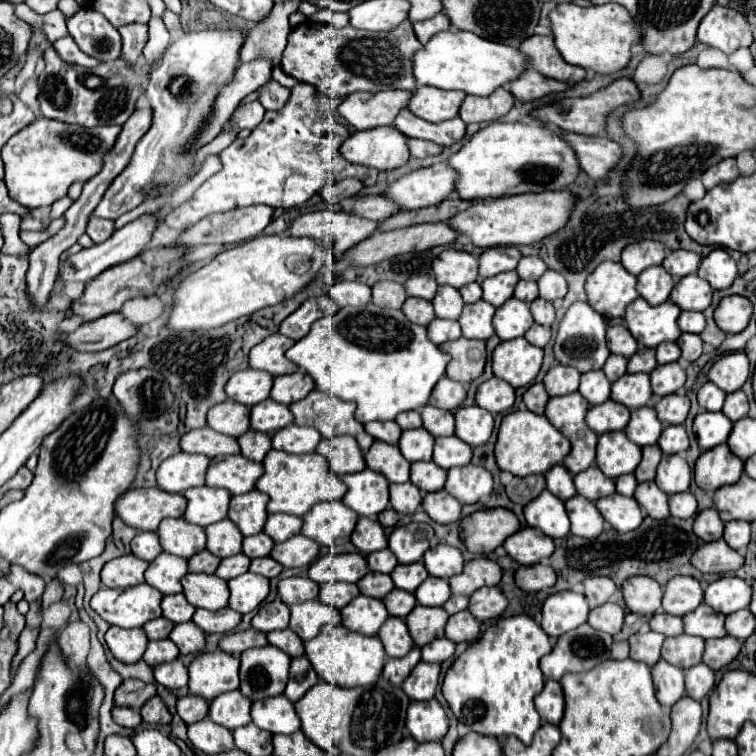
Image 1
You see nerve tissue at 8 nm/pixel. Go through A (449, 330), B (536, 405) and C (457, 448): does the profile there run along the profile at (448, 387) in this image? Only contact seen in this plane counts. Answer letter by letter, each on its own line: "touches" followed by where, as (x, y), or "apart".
A: apart
B: apart
C: apart

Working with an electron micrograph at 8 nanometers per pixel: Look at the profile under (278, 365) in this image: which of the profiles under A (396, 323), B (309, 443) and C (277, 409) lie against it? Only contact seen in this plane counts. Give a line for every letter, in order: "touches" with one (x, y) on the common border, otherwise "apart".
A: touches (289, 358)
B: apart
C: apart

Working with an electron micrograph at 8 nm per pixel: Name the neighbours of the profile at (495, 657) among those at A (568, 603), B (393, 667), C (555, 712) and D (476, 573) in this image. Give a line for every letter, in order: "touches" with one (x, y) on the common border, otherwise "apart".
A: touches (546, 633)
B: apart
C: touches (534, 704)
D: apart

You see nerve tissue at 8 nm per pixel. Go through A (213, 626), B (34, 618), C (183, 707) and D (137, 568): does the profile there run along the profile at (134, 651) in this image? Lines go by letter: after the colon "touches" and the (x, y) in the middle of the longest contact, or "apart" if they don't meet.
A: apart
B: apart
C: apart
D: apart

